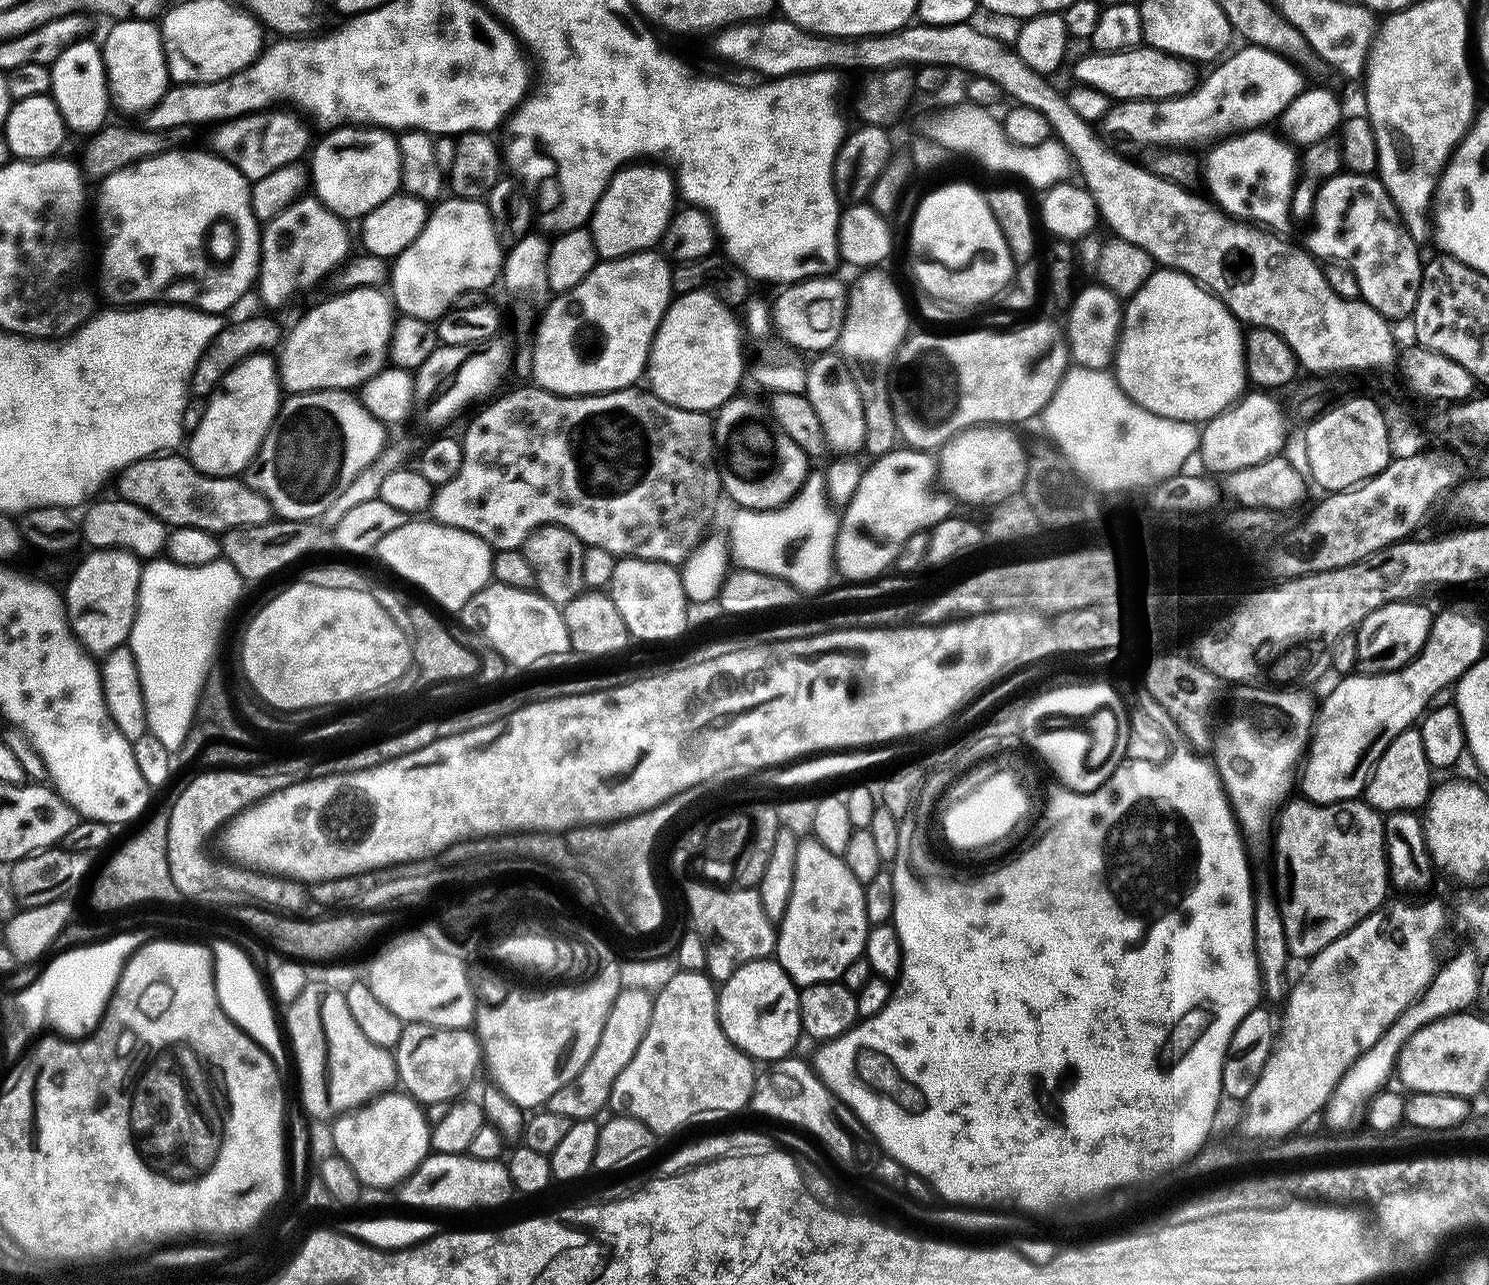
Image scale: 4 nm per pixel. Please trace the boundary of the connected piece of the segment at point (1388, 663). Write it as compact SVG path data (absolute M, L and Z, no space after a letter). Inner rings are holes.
M1414 602L1383 604L1355 629L1358 646L1356 663L1361 673L1397 672L1422 651L1432 629L1434 612L1424 604L1412 603Z

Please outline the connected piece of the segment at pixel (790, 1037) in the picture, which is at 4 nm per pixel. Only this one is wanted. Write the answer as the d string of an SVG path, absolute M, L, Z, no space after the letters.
M775 959L755 960L734 970L732 977L719 985L716 1009L726 1038L753 1061L791 1057L792 1047L802 1040L800 988Z

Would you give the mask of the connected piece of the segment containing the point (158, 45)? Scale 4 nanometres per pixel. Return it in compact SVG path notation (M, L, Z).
M122 20L111 25L102 43L104 73L108 79L108 98L113 109L136 116L151 112L170 87L168 63L160 29L152 20Z

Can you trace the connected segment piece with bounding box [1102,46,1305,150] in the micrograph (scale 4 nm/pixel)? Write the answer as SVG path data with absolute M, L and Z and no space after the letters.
M1243 47L1221 59L1208 78L1187 96L1113 103L1102 121L1105 134L1113 136L1124 148L1184 150L1189 147L1187 144L1211 145L1221 137L1231 138L1241 132L1263 129L1271 120L1273 123L1305 87L1301 69L1294 68L1289 59L1276 52Z

